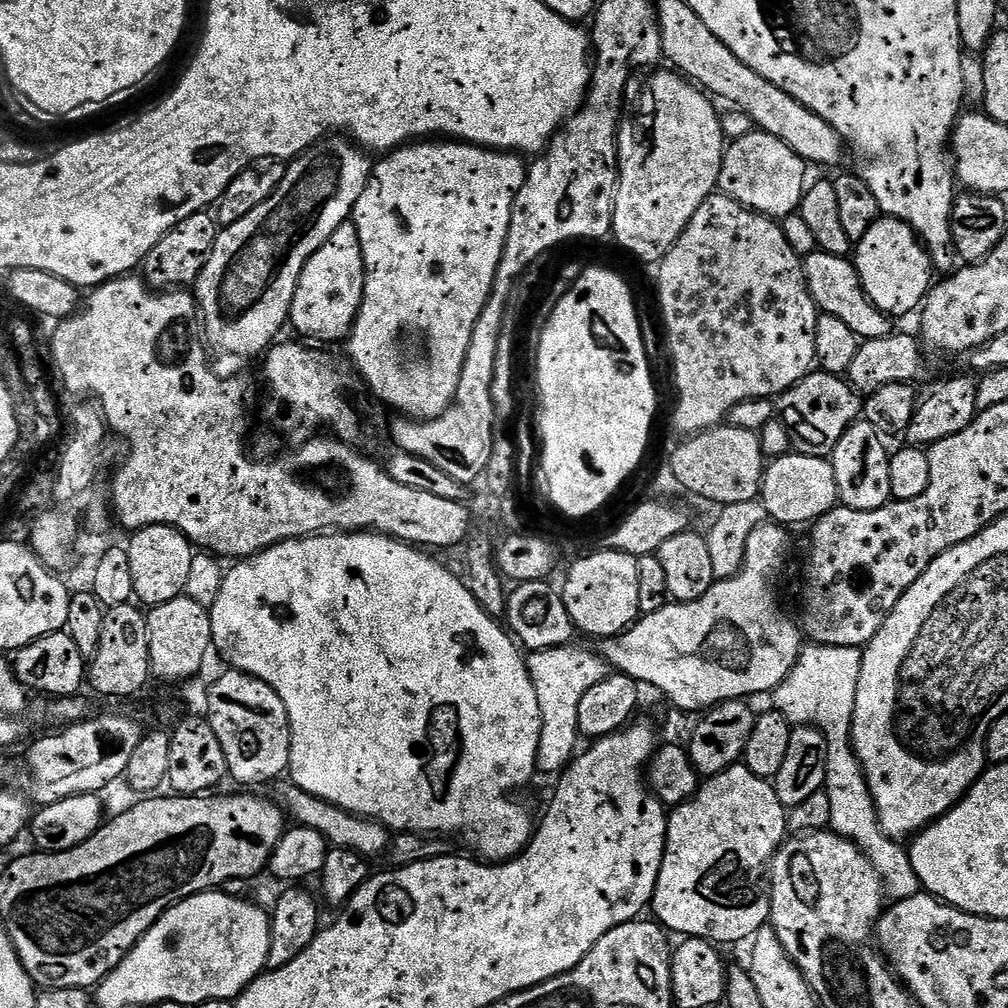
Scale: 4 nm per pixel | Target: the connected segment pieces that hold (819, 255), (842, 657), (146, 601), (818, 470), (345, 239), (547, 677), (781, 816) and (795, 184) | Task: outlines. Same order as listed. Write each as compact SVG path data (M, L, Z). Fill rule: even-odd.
M817 250L803 257L802 267L804 281L808 283L808 293L823 315L839 318L843 324L850 326L850 330L854 330L854 334L860 337L861 341L893 335L893 321L885 312L878 310L874 302L870 302L860 281L860 275L856 272L856 265L848 256L835 256Z
M825 647L823 652L824 668L793 668L788 678L771 693L770 700L776 703L773 704L775 711L782 713L789 724L818 728L826 738L828 753L822 791L830 800L827 827L860 848L880 876L883 887L891 895L893 892L893 897L913 896L922 891L922 885L918 874L912 869L909 849L903 843L891 840L882 830L868 789L868 779L864 777L864 767L852 749L852 715L862 666L861 649Z
M151 524L145 528L138 528L131 536L132 541L127 542L126 549L133 579L133 597L141 605L154 609L159 604L183 596L186 578L190 578L190 562L194 555L192 541L168 524Z
M789 454L775 457L765 467L759 499L763 500L764 509L769 517L781 526L811 525L837 507L839 498L838 482L834 478L831 459L822 456Z
M349 222L334 230L331 238L313 254L304 264L302 274L292 293L290 305L290 324L296 327L304 336L313 336L316 340L340 340L351 333L352 323L356 321L358 310L364 297L364 259L362 246L356 233L356 225Z
M575 643L563 644L557 648L547 648L537 652L529 651L528 673L534 682L534 694L538 694L540 711L540 754L538 764L553 774L568 767L574 759L578 741L578 702L590 686L598 686L610 674L608 663L603 656L588 648L576 648Z
M742 762L732 764L725 772L720 772L717 776L705 779L701 783L697 793L684 804L675 805L671 809L668 816L668 834L664 837L664 857L662 858L662 866L658 874L658 882L656 889L652 895L652 902L650 905L650 912L653 917L669 933L675 934L680 938L691 938L694 940L711 940L717 946L725 946L724 944L736 944L739 940L748 940L760 927L769 923L772 914L772 901L767 891L759 892L758 889L752 888L756 884L756 879L760 876L760 871L769 867L770 861L784 843L786 837L789 835L788 828L788 812L782 802L778 802L778 794L775 787L765 777L754 774Z
M754 130L725 147L716 186L719 195L729 196L743 208L780 222L799 209L806 187L804 168L806 161L794 154L794 150L790 150L782 138Z

